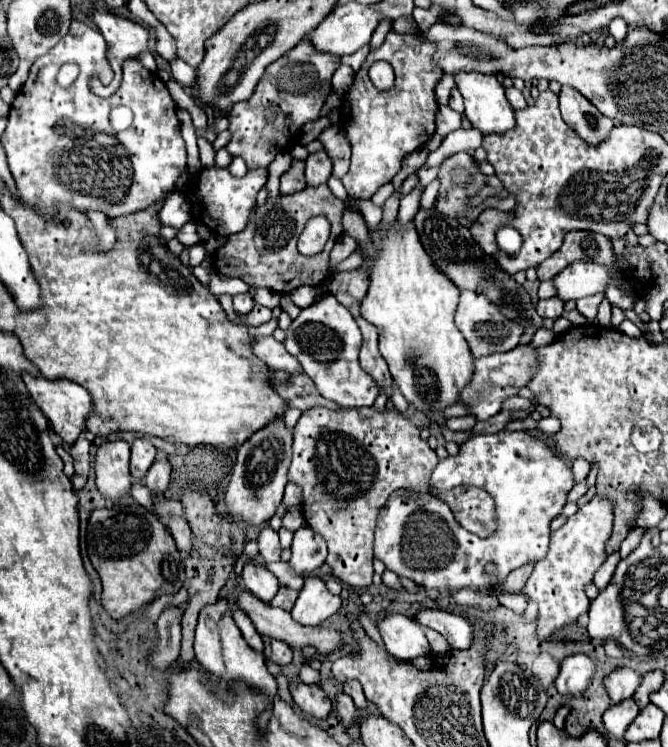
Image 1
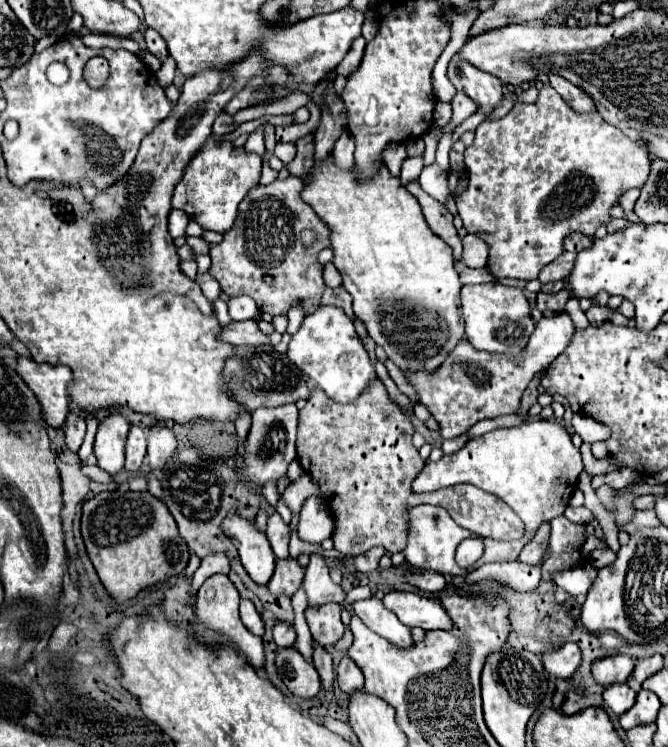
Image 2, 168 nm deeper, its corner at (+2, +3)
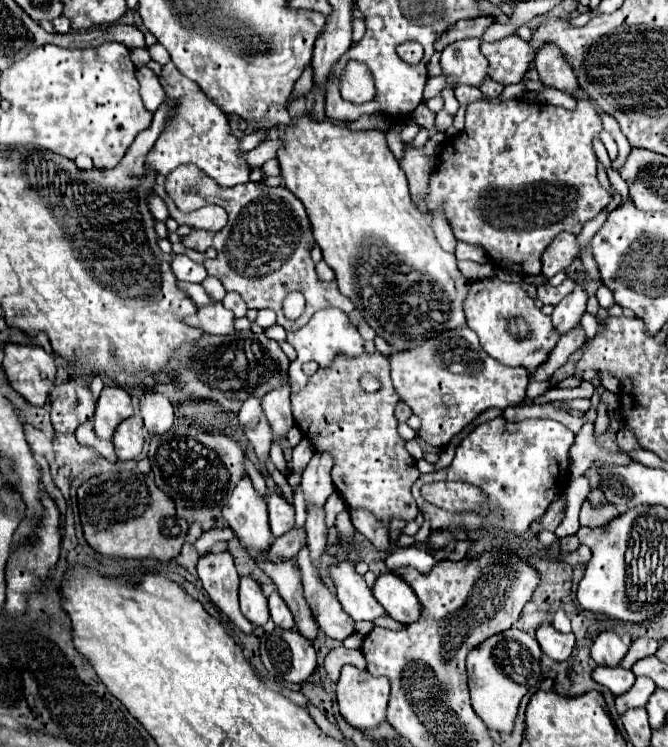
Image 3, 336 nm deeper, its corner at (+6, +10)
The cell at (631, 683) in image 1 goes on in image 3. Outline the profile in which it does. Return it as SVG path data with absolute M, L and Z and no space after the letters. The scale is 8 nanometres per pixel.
M602 632L594 640L590 656L598 666L618 666L620 660L626 656L626 652L628 652L628 648L624 646L624 642L620 640L618 634Z

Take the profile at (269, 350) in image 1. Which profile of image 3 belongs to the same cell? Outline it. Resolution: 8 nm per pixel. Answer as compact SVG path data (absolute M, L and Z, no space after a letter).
M212 302L204 308L198 308L198 312L194 316L188 316L186 320L190 326L196 326L206 334L232 334L236 330L236 318L222 306L222 302Z

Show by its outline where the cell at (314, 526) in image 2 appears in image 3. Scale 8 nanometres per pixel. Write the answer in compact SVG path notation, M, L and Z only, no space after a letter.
M314 454L302 474L302 494L306 508L324 506L326 498L334 492L334 484L330 478L332 458L328 454Z

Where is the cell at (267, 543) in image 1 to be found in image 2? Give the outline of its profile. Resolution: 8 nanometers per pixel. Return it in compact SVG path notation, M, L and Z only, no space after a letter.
M272 513L268 517L268 527L266 527L266 535L268 541L272 545L272 551L278 559L286 559L288 557L288 541L290 541L290 527L288 523L282 521L280 513Z

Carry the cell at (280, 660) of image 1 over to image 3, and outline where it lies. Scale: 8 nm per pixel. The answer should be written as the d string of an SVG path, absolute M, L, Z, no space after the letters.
M274 590L274 594L268 598L268 606L270 606L270 618L274 620L274 624L276 624L278 628L284 628L284 630L292 630L292 628L294 628L292 612L288 610L288 606L284 604L282 596L278 596L276 590Z

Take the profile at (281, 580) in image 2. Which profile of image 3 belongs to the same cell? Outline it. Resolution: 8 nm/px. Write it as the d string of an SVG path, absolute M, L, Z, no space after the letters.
M294 528L272 542L272 546L268 550L268 560L270 562L290 560L300 552L302 546L306 546L306 532L304 532L304 528L300 528L300 530Z

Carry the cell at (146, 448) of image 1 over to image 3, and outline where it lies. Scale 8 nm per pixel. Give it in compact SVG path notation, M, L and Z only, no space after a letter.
M134 414L128 420L124 420L116 432L114 432L114 448L120 460L132 460L142 452L144 444L144 424L142 416Z

